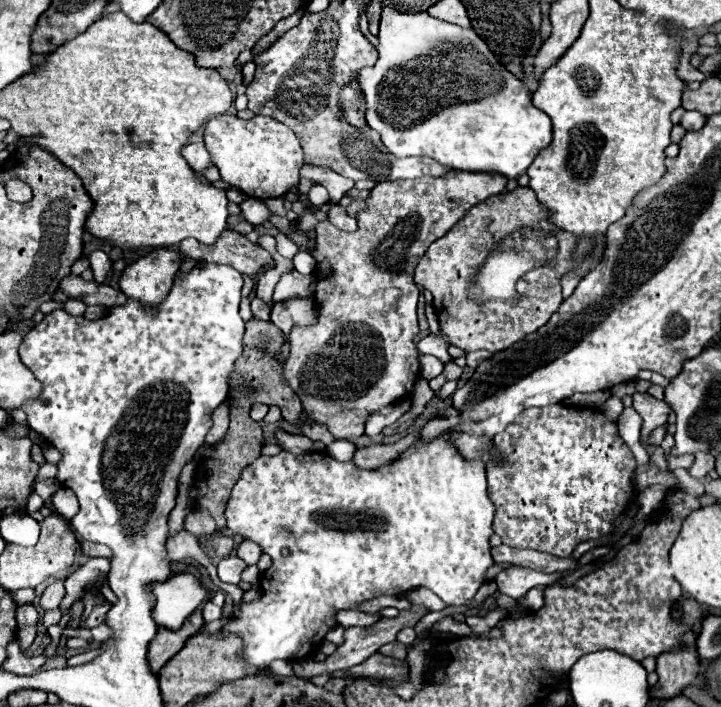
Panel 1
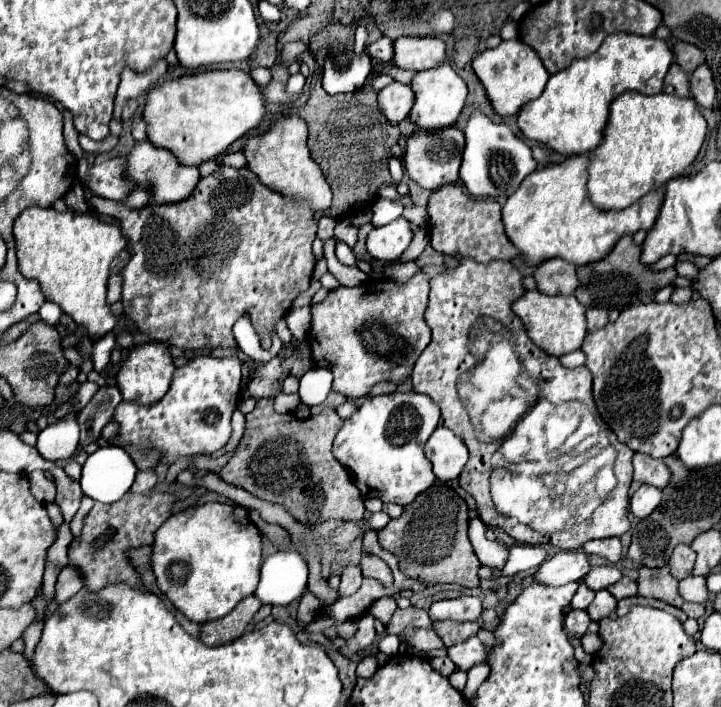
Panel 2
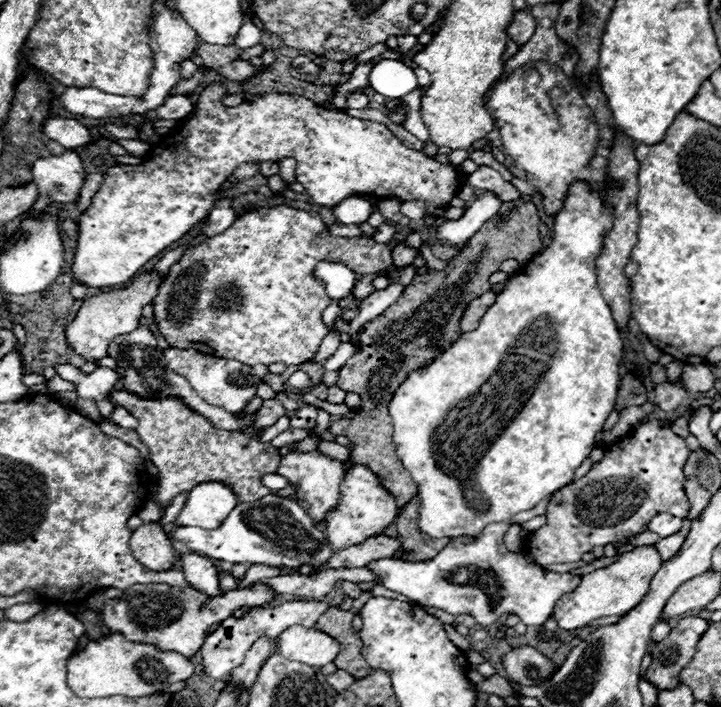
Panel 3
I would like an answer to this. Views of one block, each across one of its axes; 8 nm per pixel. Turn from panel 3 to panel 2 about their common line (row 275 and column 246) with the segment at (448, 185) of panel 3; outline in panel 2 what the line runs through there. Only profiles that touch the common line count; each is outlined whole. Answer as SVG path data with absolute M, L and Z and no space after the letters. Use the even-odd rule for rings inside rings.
M212 70L168 80L148 92L144 120L154 146L170 150L180 164L200 166L228 150L232 142L256 130L266 118L262 88L242 70Z

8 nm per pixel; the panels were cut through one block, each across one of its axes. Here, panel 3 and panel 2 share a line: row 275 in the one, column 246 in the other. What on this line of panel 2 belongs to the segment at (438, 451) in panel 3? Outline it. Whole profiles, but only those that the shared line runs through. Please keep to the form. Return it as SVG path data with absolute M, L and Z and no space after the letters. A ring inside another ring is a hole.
M204 504L198 508L190 508L170 516L156 532L156 540L152 544L152 568L158 580L158 586L172 604L186 614L192 622L210 622L226 616L236 608L236 604L250 596L260 580L262 566L262 536L258 528L248 520L248 512L242 506L232 504Z

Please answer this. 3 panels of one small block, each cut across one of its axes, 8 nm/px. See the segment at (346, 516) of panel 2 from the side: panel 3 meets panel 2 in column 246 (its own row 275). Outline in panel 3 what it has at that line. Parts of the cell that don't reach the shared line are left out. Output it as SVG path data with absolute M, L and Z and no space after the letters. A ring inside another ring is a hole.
M524 200L502 202L498 214L460 248L460 254L456 254L442 272L426 266L418 268L414 280L406 286L400 298L380 316L364 324L364 332L360 336L362 348L344 364L336 382L338 388L360 394L362 410L352 420L332 422L328 430L332 434L348 436L348 440L354 444L350 464L368 464L368 468L380 476L386 490L396 498L398 508L412 500L416 494L416 484L396 456L392 422L388 416L390 398L410 372L424 368L462 336L460 318L464 310L474 298L492 290L488 278L498 272L504 260L516 260L520 266L526 266L542 250L540 216L536 206Z

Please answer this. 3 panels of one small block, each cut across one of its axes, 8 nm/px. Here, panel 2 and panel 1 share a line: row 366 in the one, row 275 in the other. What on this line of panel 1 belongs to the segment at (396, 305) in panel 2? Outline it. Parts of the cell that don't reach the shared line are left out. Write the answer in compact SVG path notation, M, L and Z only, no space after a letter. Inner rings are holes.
M452 170L442 178L378 182L366 200L366 210L358 214L356 232L340 232L328 220L316 226L316 248L312 256L326 276L326 280L316 284L314 292L318 322L308 328L292 328L288 338L290 356L284 366L284 378L302 400L306 420L328 426L330 434L336 434L334 438L350 440L364 434L364 422L372 412L412 394L414 382L420 376L414 344L414 336L420 332L416 320L420 292L414 284L414 268L434 240L442 238L472 206L502 192L506 182L498 174L466 170Z

